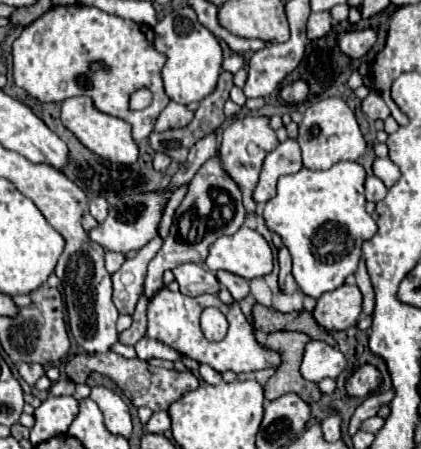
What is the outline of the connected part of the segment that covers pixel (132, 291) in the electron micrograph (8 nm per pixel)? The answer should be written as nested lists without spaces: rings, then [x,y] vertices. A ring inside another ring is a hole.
[[[160,234],[148,242],[148,246],[140,248],[138,254],[130,260],[126,260],[120,270],[112,276],[114,282],[114,294],[112,302],[118,308],[120,314],[132,314],[138,298],[142,296],[142,286],[144,286],[144,274],[148,262],[156,256],[156,252],[162,246]]]

